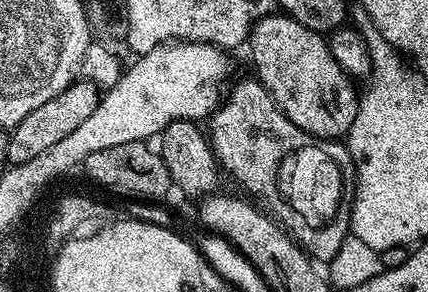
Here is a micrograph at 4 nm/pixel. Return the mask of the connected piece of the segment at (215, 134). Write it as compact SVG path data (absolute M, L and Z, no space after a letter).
M257 79L250 80L239 82L212 114L209 137L220 168L249 191L254 200L268 207L280 198L279 173L284 159L309 145L311 138L281 112Z

